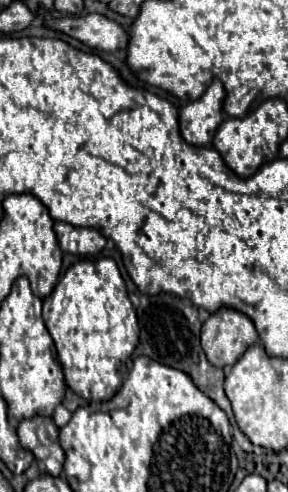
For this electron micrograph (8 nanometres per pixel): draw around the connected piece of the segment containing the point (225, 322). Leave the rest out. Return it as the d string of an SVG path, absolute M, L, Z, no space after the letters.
M218 309L208 317L200 334L201 347L214 367L234 365L244 351L258 343L258 333L244 313Z

